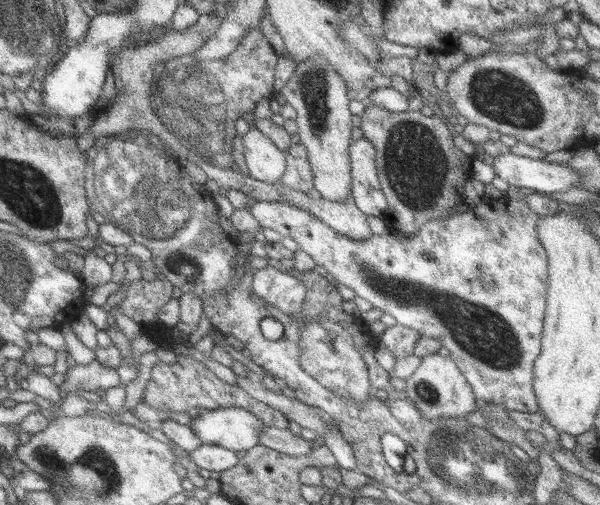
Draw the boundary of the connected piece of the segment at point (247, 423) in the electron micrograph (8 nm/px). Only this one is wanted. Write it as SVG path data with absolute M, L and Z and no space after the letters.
M239 407L215 410L198 410L198 416L191 419L187 427L203 445L214 445L234 452L251 449L258 444L259 432L264 427L259 419Z

